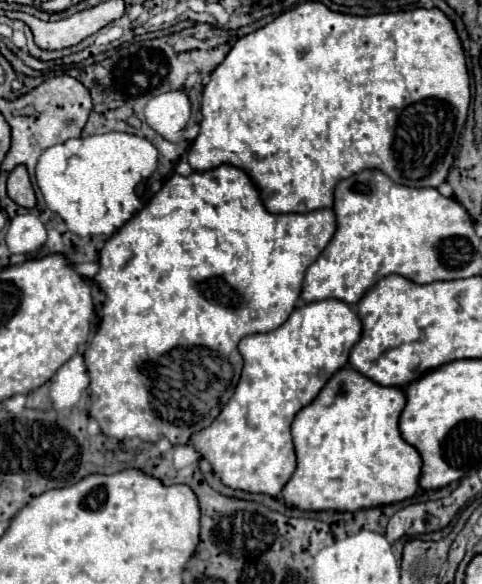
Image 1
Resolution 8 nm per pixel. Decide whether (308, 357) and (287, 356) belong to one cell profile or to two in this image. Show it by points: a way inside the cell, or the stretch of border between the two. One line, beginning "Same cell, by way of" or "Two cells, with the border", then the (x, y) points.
Same cell, by way of (306, 362)

